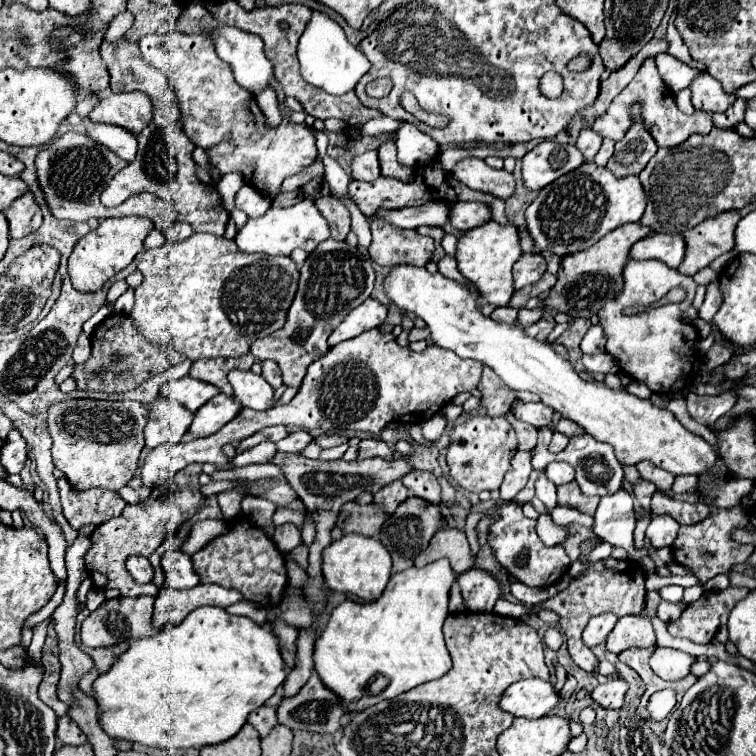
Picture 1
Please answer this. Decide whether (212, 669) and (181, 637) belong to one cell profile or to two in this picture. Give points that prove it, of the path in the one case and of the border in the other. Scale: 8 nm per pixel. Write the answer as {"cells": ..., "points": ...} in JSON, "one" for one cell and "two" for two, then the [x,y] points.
{"cells":"one","points":[[185,653]]}

